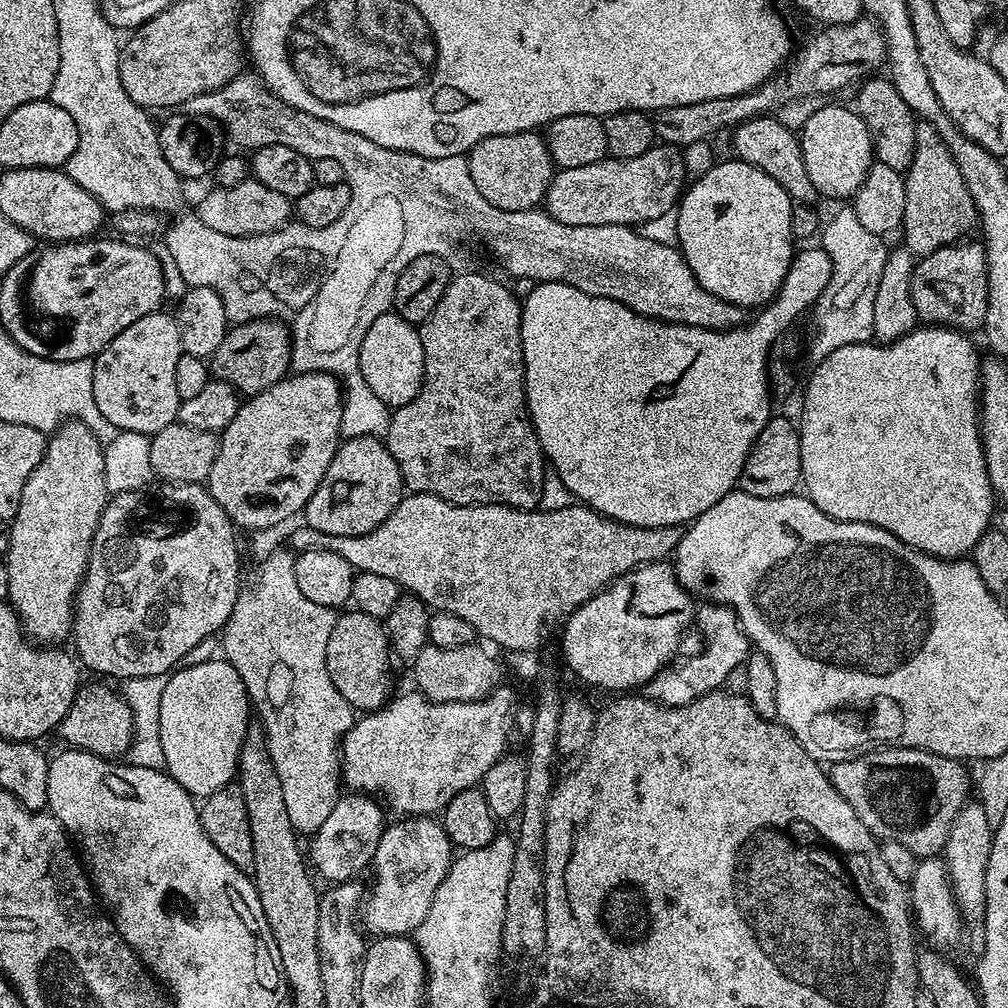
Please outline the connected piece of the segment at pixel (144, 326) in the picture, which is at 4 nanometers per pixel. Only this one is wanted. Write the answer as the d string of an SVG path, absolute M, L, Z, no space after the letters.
M161 310L151 312L138 322L126 326L118 338L114 338L92 360L94 366L94 402L98 402L98 410L102 410L102 418L110 422L122 432L141 432L151 438L158 430L177 423L180 415L180 398L175 382L175 371L182 353L180 347L180 331L176 325L175 315Z

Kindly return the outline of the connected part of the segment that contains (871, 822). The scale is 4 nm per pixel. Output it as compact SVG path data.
M878 748L871 752L857 754L850 760L835 761L830 775L832 785L854 806L854 814L862 818L865 826L873 836L881 841L902 842L906 850L913 852L917 858L936 858L943 853L950 826L964 804L969 803L968 772L959 760L951 760L926 750L917 748Z

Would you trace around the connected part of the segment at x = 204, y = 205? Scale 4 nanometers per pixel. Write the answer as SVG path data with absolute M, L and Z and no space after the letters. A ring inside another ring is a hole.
M255 178L238 182L238 186L229 188L213 187L213 192L208 192L200 200L200 205L194 208L194 214L210 230L218 230L218 234L231 236L257 236L283 228L289 223L294 212L293 201L288 197L270 190L270 186L262 186Z

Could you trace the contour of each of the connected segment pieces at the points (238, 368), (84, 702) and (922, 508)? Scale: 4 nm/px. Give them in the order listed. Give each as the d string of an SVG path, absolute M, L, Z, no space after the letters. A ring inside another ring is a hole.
M275 318L251 320L245 324L232 324L222 338L222 346L210 357L210 372L215 379L224 380L236 389L241 397L256 396L262 390L274 386L289 375L292 362L292 333L289 325Z
M85 683L78 691L66 718L62 718L58 735L69 748L80 748L84 752L93 752L96 756L120 758L127 753L132 741L132 715L130 706L123 695L111 688L111 683Z
M918 326L910 334L906 334L902 338L898 338L892 344L877 344L869 342L866 344L851 344L850 346L842 346L838 350L834 350L834 354L830 354L826 359L819 361L815 365L816 369L812 372L812 377L808 380L808 385L804 388L804 409L800 412L800 420L798 419L798 427L800 430L800 449L802 450L802 470L800 471L800 479L802 481L803 491L808 499L814 502L814 506L818 506L818 510L822 510L830 518L835 520L845 520L846 522L862 522L863 524L873 524L882 530L886 530L890 534L894 534L894 538L898 538L902 542L906 542L906 546L916 548L919 552L925 552L931 556L936 556L939 560L955 560L964 558L971 553L972 548L978 542L978 538L982 538L982 534L988 531L992 520L992 507L997 507L998 501L996 494L992 490L990 482L990 474L986 470L986 458L984 457L984 443L980 440L980 378L982 375L982 359L976 353L976 348L972 345L973 337L971 335L957 332L954 328L941 328L939 326Z

